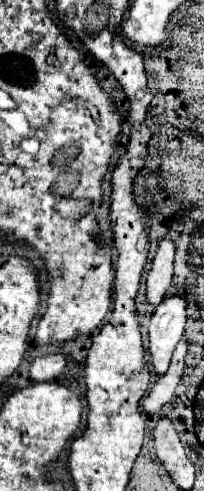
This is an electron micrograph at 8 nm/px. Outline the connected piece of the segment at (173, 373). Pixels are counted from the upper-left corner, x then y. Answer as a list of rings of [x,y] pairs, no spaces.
[[[182,339],[174,351],[174,357],[172,357],[168,371],[158,377],[158,381],[154,383],[150,393],[142,399],[144,411],[148,415],[154,415],[156,411],[160,411],[160,407],[170,403],[170,399],[174,397],[174,389],[176,389],[176,385],[182,377],[182,369],[184,369],[184,355],[186,355],[186,341]]]

